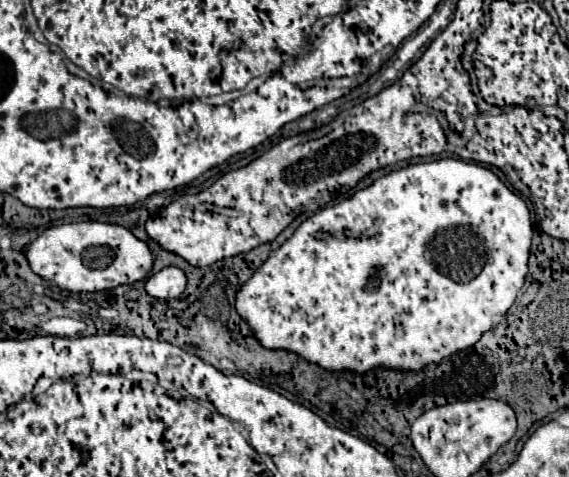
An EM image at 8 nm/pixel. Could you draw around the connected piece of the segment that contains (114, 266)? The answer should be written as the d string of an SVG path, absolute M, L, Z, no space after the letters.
M99 221L70 222L45 229L27 247L27 259L39 277L73 293L103 291L137 283L153 269L153 253L145 241L137 239L123 225Z

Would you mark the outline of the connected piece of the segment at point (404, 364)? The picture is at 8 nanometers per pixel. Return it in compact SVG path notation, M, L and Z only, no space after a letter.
M437 159L429 163L407 165L379 177L371 187L357 191L341 203L327 205L325 209L305 219L293 237L287 239L277 251L273 251L269 259L255 271L249 283L241 287L237 293L237 311L253 327L255 337L263 347L293 351L299 357L309 359L311 363L317 363L329 371L351 369L365 373L369 367L377 365L393 369L421 369L429 363L439 363L443 357L449 357L465 347L471 347L477 343L481 333L491 327L493 315L505 315L525 281L531 235L533 227L525 201L509 191L491 169L463 159Z

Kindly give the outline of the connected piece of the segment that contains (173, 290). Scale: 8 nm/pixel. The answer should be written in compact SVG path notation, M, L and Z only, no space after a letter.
M165 267L159 273L151 275L145 289L149 295L157 299L173 299L179 297L187 287L187 277L179 267Z

